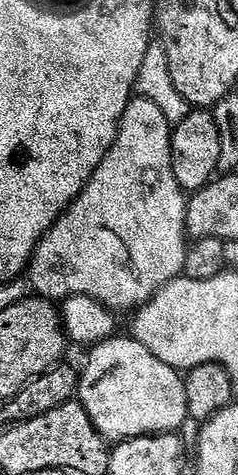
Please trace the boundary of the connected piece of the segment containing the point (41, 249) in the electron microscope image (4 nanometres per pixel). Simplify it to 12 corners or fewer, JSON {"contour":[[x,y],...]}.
{"contour":[[136,95],[35,248],[40,297],[130,313],[183,275],[173,125]]}

